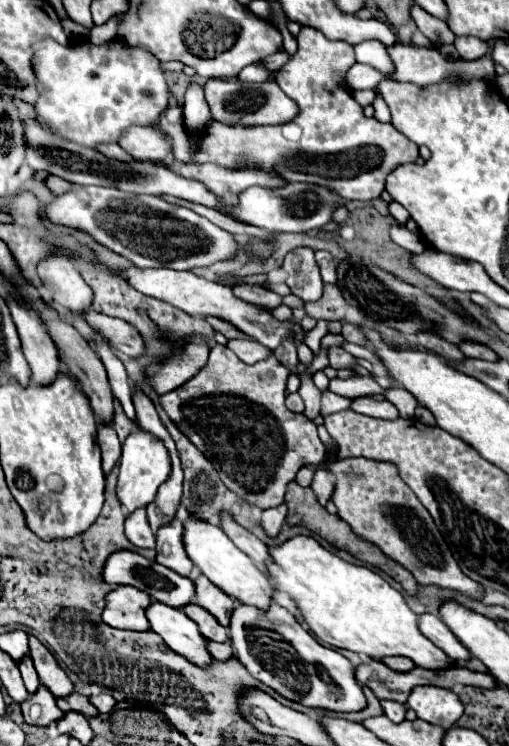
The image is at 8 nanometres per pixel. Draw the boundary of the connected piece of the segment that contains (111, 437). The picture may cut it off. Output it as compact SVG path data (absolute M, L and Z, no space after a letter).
M98 424L98 444L102 450L102 470L108 474L120 460L120 442L112 424Z

